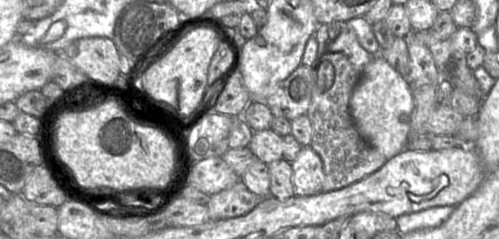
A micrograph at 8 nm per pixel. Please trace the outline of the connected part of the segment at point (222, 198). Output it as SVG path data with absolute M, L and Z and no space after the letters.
M239 180L232 187L210 195L206 205L211 219L227 219L242 216L254 209L263 197L251 192Z

